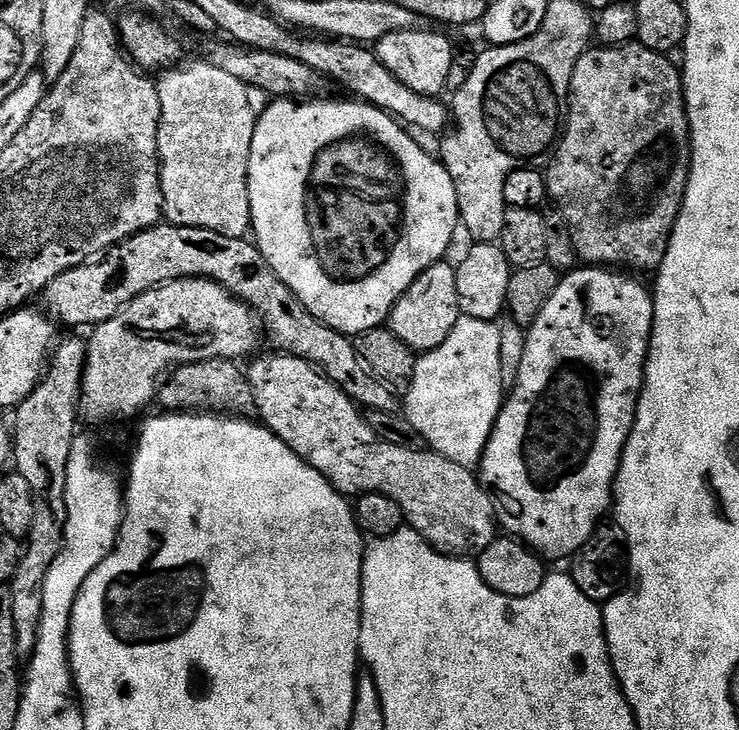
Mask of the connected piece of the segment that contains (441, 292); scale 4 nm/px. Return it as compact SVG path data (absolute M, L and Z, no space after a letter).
M441 262L432 264L405 290L388 315L386 324L408 348L423 354L442 346L442 342L450 338L450 330L454 330L461 315L456 268L448 262Z

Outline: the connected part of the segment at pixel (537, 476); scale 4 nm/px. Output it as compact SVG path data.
M579 266L573 270L569 276L565 275L563 277L562 283L556 287L555 294L550 298L548 307L542 310L542 314L532 323L530 334L526 335L525 338L525 354L522 356L521 368L518 370L517 382L513 388L507 393L506 399L504 401L504 407L501 408L498 418L496 419L496 428L490 434L490 438L486 442L486 450L484 451L484 457L480 460L480 467L478 469L478 479L485 488L491 490L494 493L494 503L496 506L496 518L501 529L504 528L509 537L515 538L528 545L533 552L539 554L541 557L549 558L548 556L553 556L554 559L560 560L565 556L565 558L571 558L575 556L579 548L581 548L584 543L587 542L591 536L594 535L597 528L601 527L604 515L609 515L610 509L613 507L614 501L612 499L612 487L616 485L616 475L620 469L620 459L624 453L624 447L626 442L630 438L632 433L632 427L636 421L636 407L640 401L640 391L644 389L644 363L648 361L648 343L652 337L652 319L654 318L654 306L652 305L652 292L649 289L644 289L642 285L636 280L627 280L627 275L621 274L616 270L609 270L604 266Z

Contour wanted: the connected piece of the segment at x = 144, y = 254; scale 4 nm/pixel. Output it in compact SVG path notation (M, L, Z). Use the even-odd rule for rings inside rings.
M161 222L155 228L142 230L109 248L99 258L58 274L58 278L54 278L54 282L44 289L42 300L48 303L47 311L61 325L69 324L72 330L87 329L114 318L114 314L138 298L138 294L158 284L191 276L213 280L248 305L256 313L263 335L268 335L275 351L297 356L313 364L351 400L356 401L361 409L373 412L397 411L397 393L368 372L368 367L358 358L355 343L344 333L310 315L300 299L292 293L290 286L286 286L286 282L282 282L282 278L270 270L266 258L262 258L259 248L248 238L230 238L214 230L183 228Z

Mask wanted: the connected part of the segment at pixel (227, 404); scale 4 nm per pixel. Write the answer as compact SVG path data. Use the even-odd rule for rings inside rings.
M207 360L183 364L172 369L161 379L155 403L169 412L211 412L237 418L248 418L256 411L254 394L250 390L245 369L234 360Z

